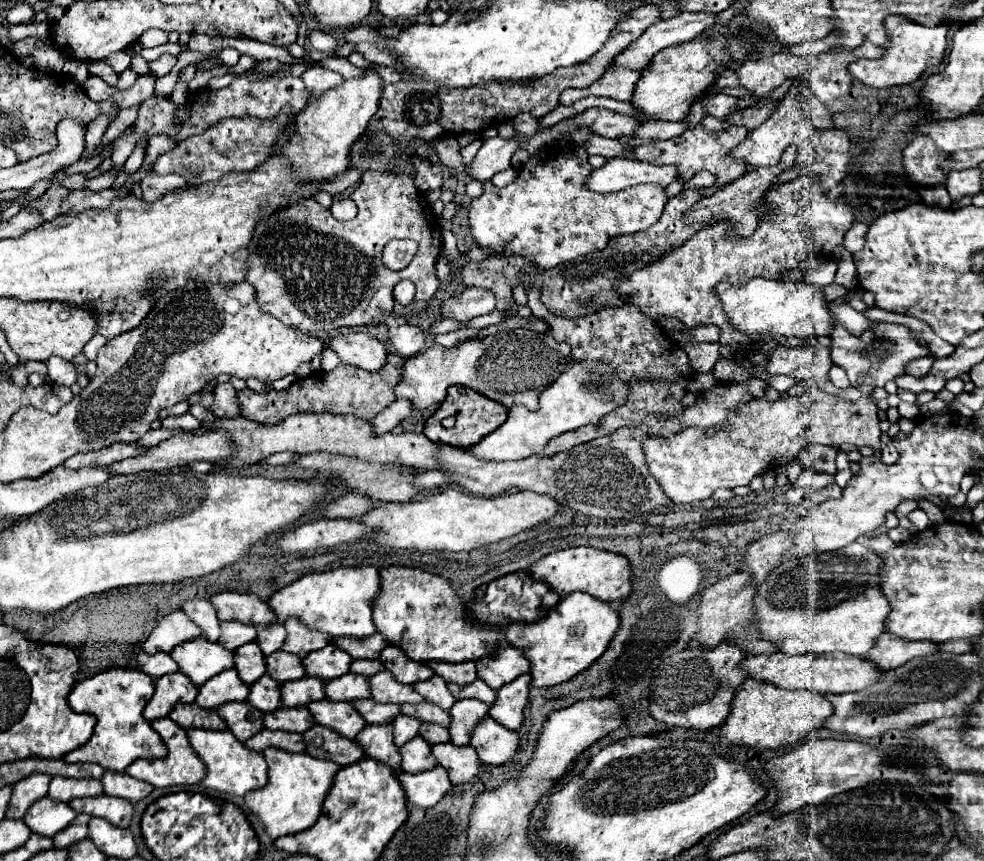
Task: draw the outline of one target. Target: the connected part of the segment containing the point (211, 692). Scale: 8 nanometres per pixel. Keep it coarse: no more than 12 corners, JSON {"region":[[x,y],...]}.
{"region":[[228,669],[200,687],[196,703],[216,709],[246,701],[250,687]]}

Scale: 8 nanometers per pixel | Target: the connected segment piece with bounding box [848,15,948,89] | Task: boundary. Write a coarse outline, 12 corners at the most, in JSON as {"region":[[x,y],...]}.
{"region":[[886,17],[890,45],[848,71],[870,87],[914,83],[944,57],[948,25]]}

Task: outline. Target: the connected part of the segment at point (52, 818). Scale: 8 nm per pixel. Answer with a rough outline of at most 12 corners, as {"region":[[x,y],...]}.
{"region":[[42,797],[24,823],[34,833],[54,837],[78,813],[68,803]]}

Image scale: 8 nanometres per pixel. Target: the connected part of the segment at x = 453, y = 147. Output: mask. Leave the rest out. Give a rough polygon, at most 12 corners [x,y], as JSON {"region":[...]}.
{"region":[[456,137],[440,139],[436,145],[446,167],[468,171],[460,159]]}

